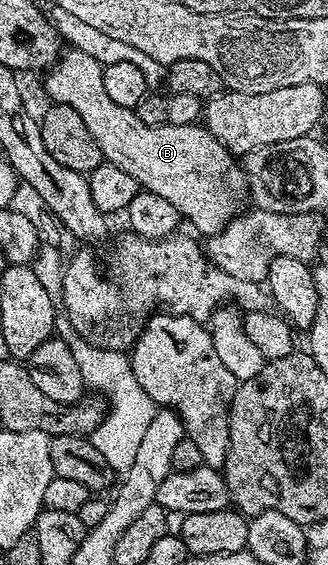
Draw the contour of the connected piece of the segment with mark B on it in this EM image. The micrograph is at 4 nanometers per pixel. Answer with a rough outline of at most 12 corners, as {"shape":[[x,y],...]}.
{"shape":[[68,51],[44,76],[102,156],[205,237],[247,199],[204,125],[115,105],[102,64]]}

